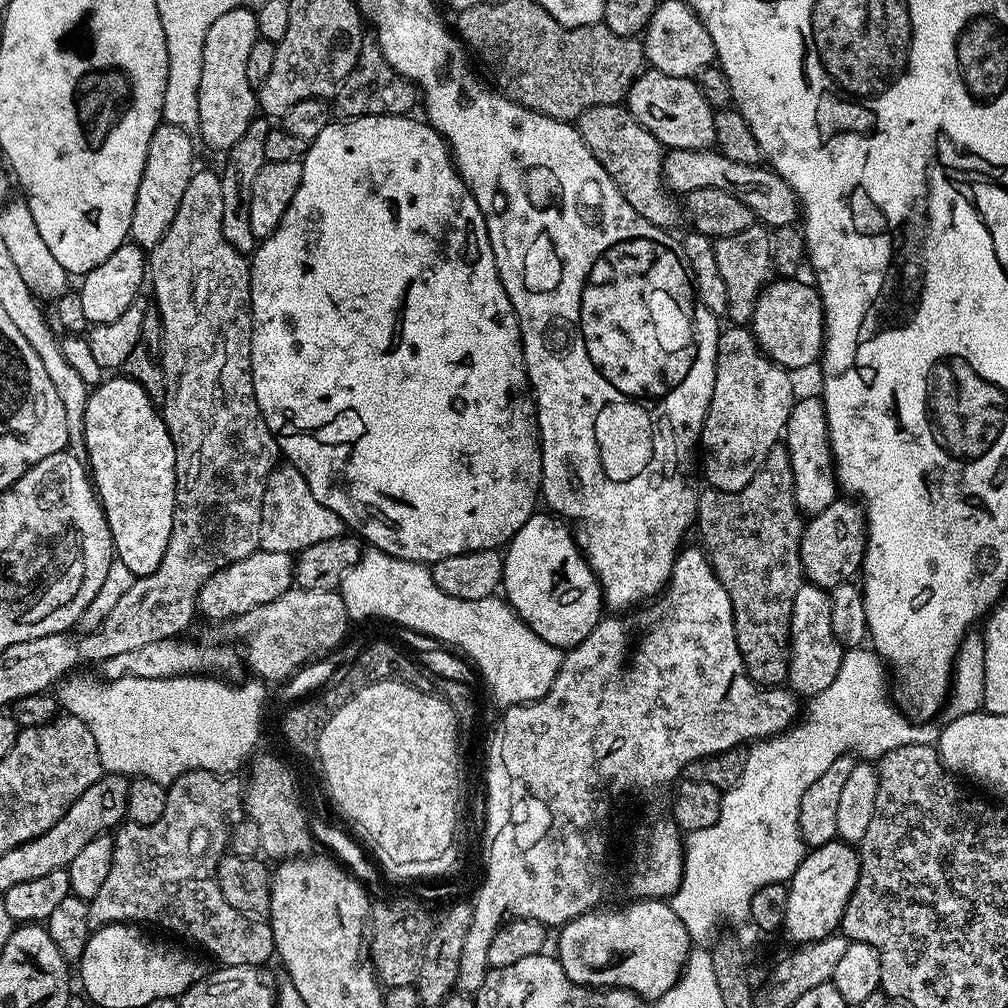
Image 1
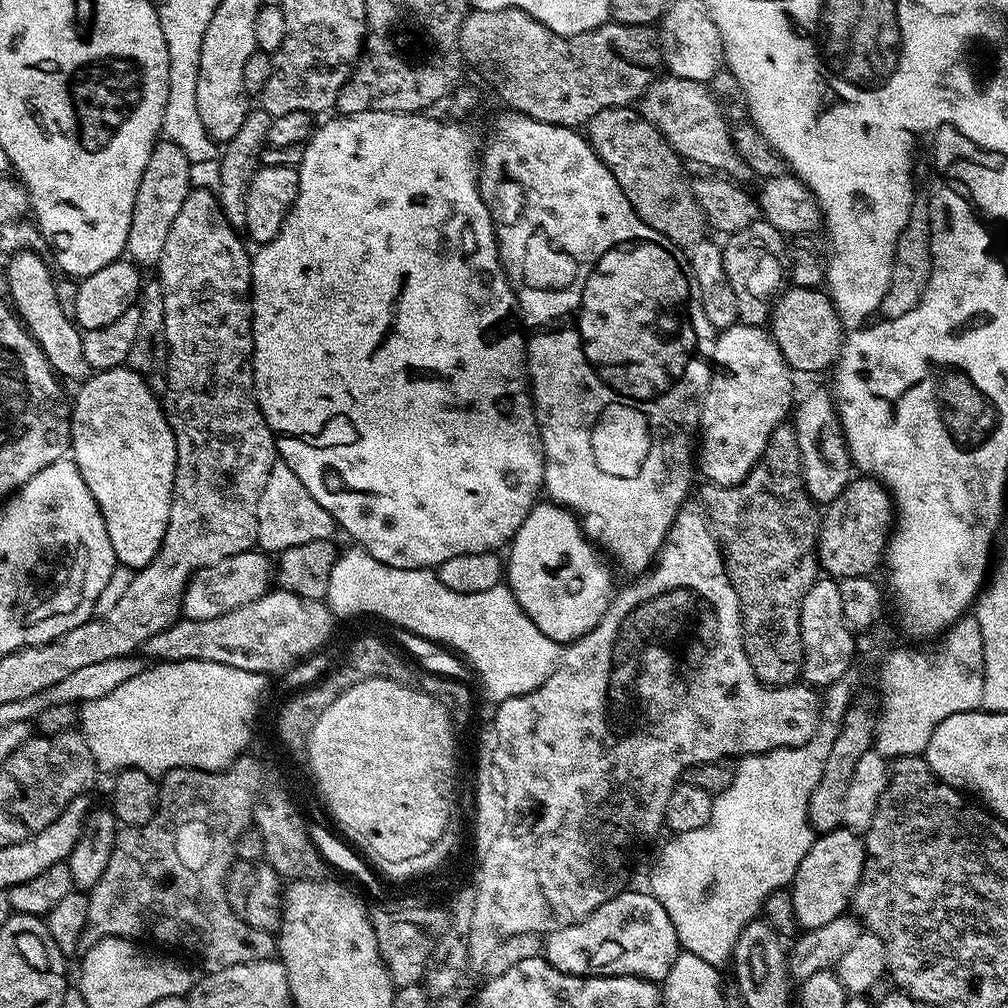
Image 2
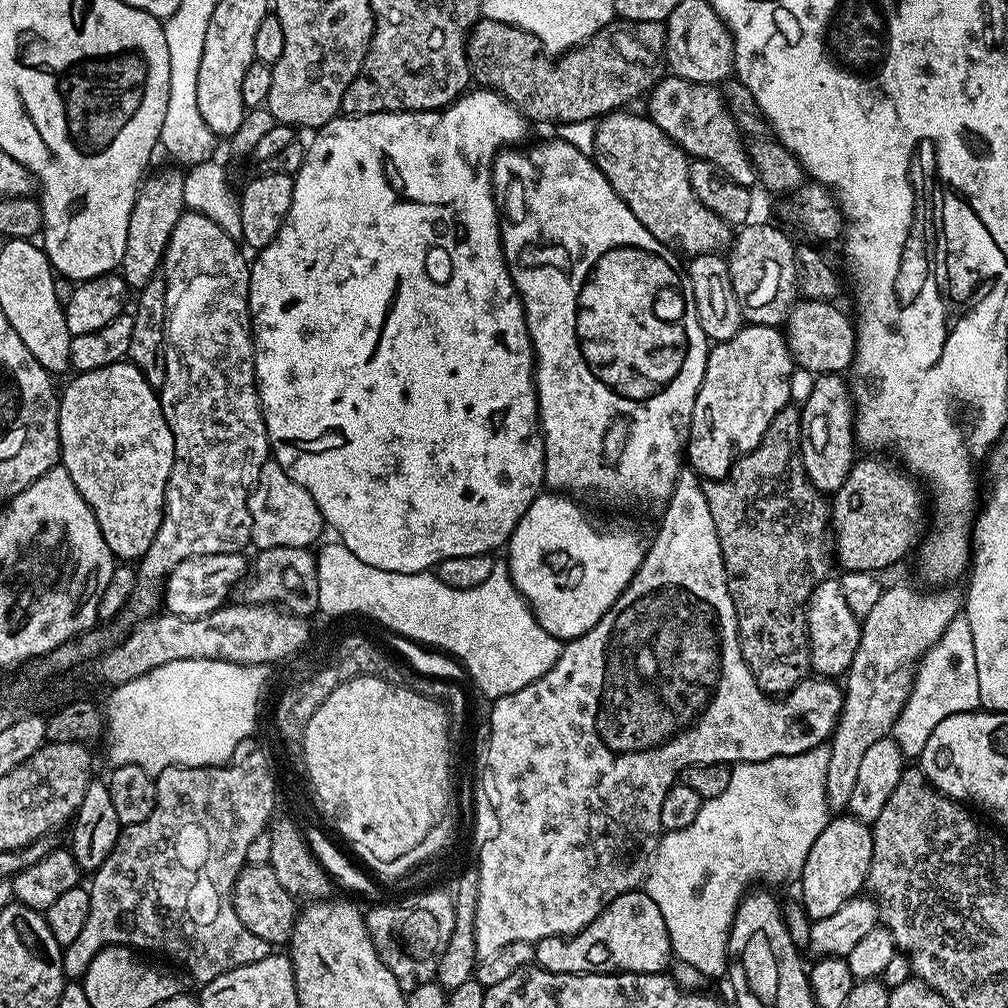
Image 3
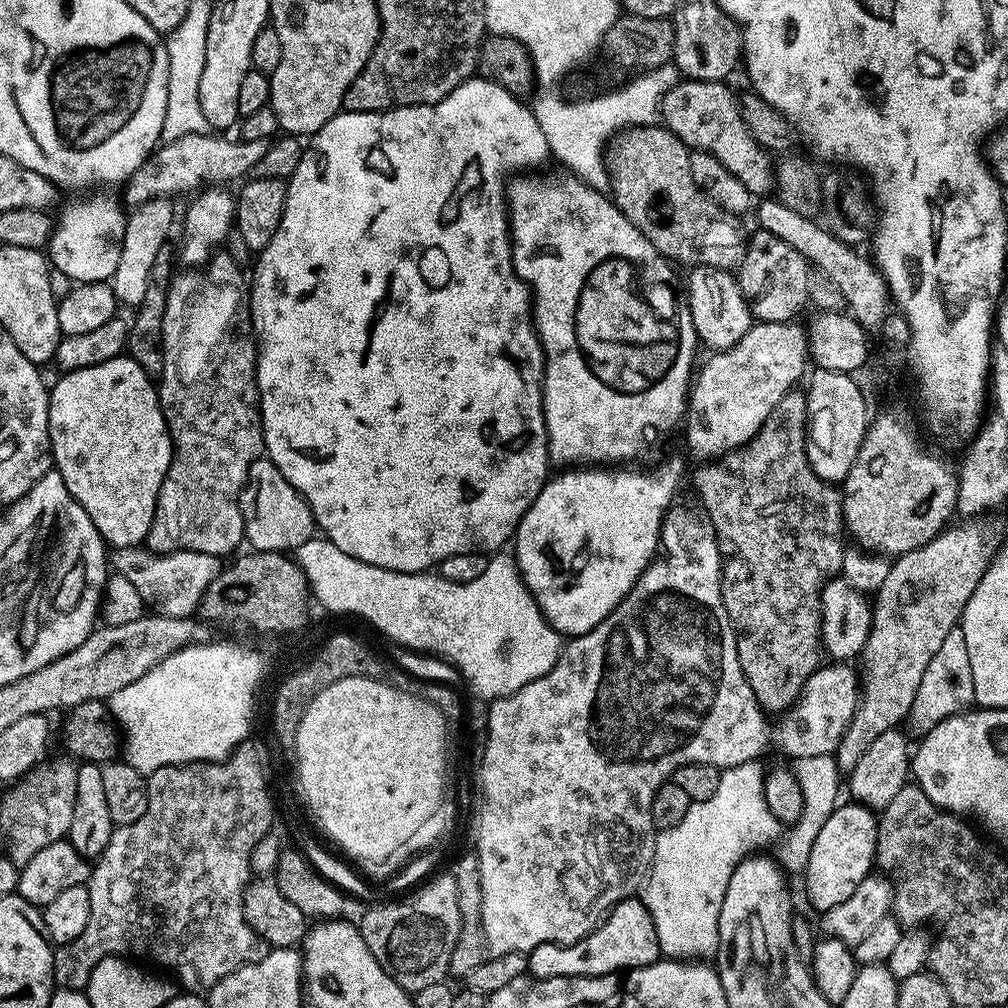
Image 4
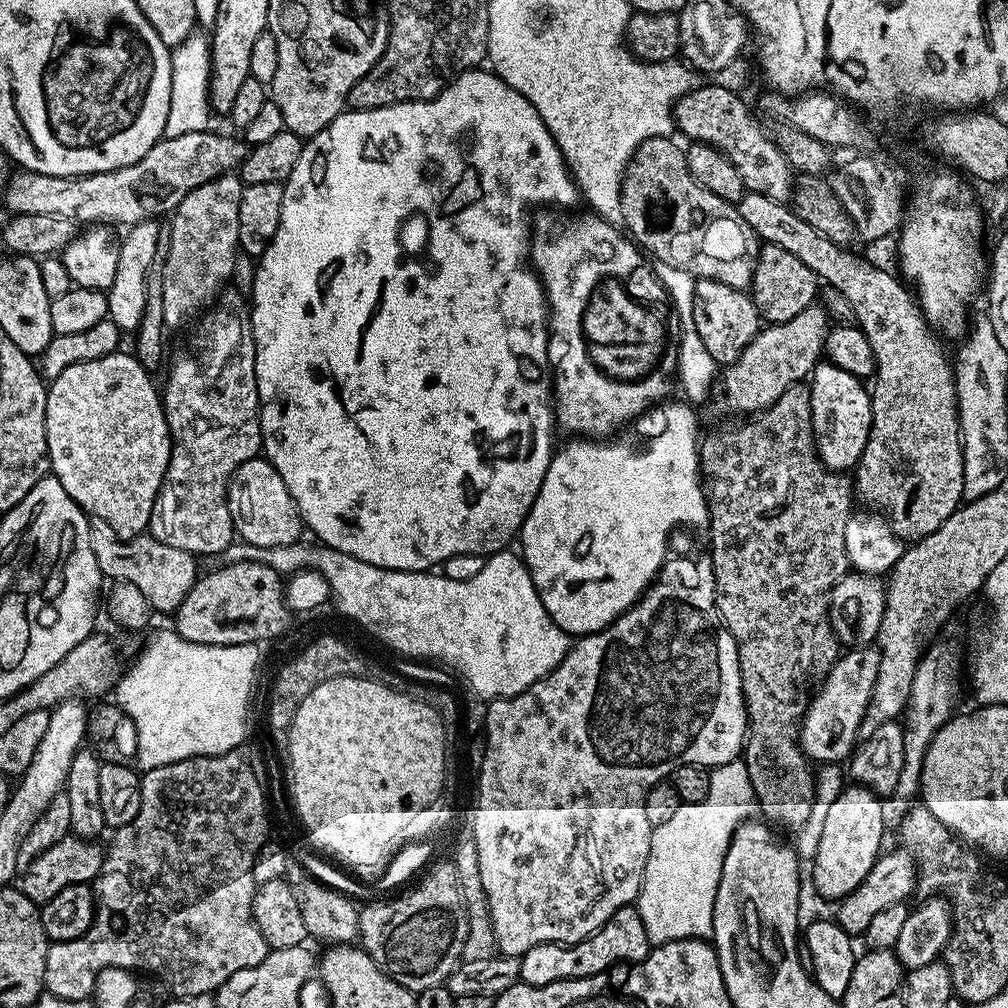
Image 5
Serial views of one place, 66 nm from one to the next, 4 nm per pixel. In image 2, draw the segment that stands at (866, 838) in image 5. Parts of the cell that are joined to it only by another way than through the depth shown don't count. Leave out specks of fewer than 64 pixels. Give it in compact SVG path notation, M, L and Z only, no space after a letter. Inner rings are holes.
M843 826L832 832L819 833L813 839L806 858L796 871L790 885L793 898L794 914L801 929L807 930L826 926L834 918L849 911L856 887L860 885L864 869L864 841L861 833L851 832Z

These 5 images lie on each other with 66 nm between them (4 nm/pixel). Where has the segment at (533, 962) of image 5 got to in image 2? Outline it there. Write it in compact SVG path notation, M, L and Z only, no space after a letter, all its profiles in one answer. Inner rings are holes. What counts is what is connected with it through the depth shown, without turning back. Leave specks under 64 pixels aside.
M621 890L615 896L611 896L606 902L602 902L602 906L598 906L598 910L591 912L584 920L579 920L576 924L566 926L562 930L554 930L547 933L546 939L542 944L542 955L545 960L550 962L550 966L554 966L558 970L562 970L567 976L637 976L643 980L653 982L662 982L670 974L670 968L674 966L676 955L682 951L680 939L674 930L674 922L670 922L670 914L666 914L666 910L662 906L662 902L658 902L658 898L652 896L651 891L644 892L628 892L629 890Z

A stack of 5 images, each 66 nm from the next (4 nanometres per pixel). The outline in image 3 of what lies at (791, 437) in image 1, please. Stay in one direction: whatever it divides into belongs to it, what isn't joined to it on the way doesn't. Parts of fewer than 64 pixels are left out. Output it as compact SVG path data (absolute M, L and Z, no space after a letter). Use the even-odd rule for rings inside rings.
M817 375L812 384L812 393L805 398L800 408L800 421L802 422L802 462L808 475L808 480L816 487L816 491L825 494L834 494L846 482L854 461L857 459L858 441L854 431L854 401L850 391L850 384L843 375L831 376Z

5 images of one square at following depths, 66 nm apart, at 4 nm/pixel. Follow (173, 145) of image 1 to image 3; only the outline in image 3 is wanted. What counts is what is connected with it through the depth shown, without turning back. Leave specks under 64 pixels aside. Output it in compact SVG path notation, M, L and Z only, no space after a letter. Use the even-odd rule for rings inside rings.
M172 168L166 169L165 172L156 172L153 176L151 173L141 183L136 193L136 201L130 210L130 226L126 234L126 254L119 267L129 289L144 288L153 274L161 271L170 234L178 218L186 210L183 202L184 175L183 171L175 172Z

